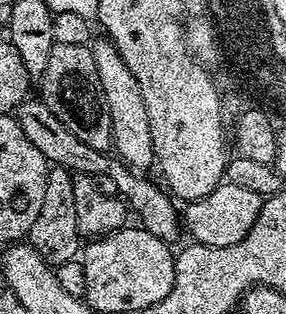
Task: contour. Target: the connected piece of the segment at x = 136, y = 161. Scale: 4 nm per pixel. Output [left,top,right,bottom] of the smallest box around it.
[89,39,155,171]

